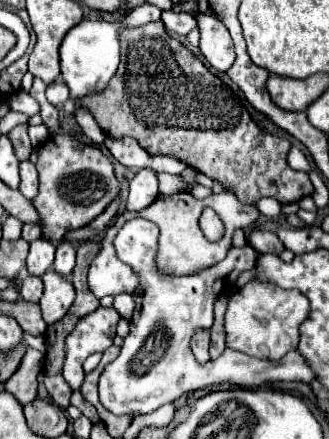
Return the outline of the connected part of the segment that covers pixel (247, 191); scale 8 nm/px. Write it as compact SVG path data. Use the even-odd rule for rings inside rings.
M161 21L147 23L135 29L123 29L119 33L121 63L111 77L107 89L95 97L83 97L79 101L113 139L133 137L149 155L173 155L185 165L205 173L211 179L219 179L225 189L233 191L239 201L253 205L257 199L273 197L281 203L295 203L301 197L313 193L313 185L303 171L295 171L287 165L287 153L291 143L283 137L265 133L249 115L237 95L213 75L187 47L173 39Z

